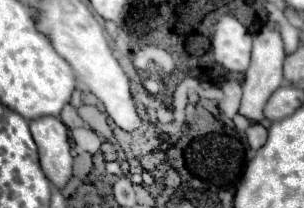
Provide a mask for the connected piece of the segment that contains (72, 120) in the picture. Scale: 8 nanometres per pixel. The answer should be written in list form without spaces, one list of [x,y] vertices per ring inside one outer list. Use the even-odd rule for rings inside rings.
[[[68,102],[68,104],[62,108],[60,118],[62,118],[62,122],[64,122],[68,128],[80,128],[80,126],[84,126],[84,122],[82,122],[82,118],[78,116],[76,108],[72,106],[72,102]]]

